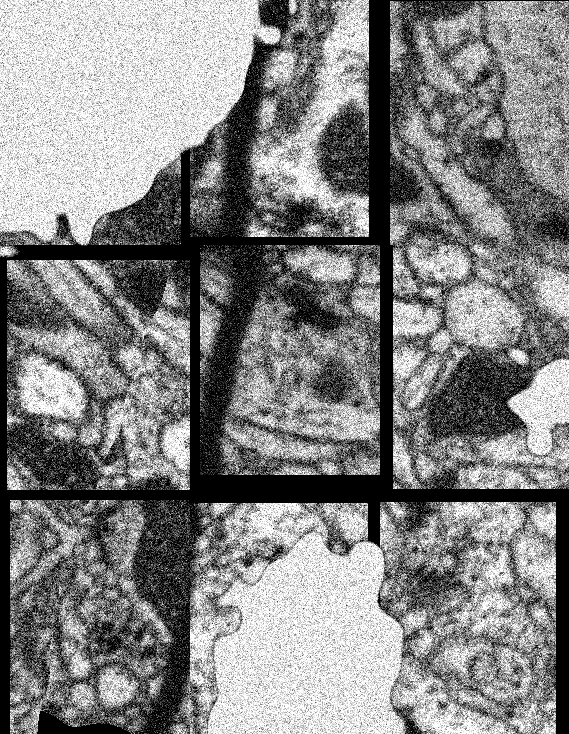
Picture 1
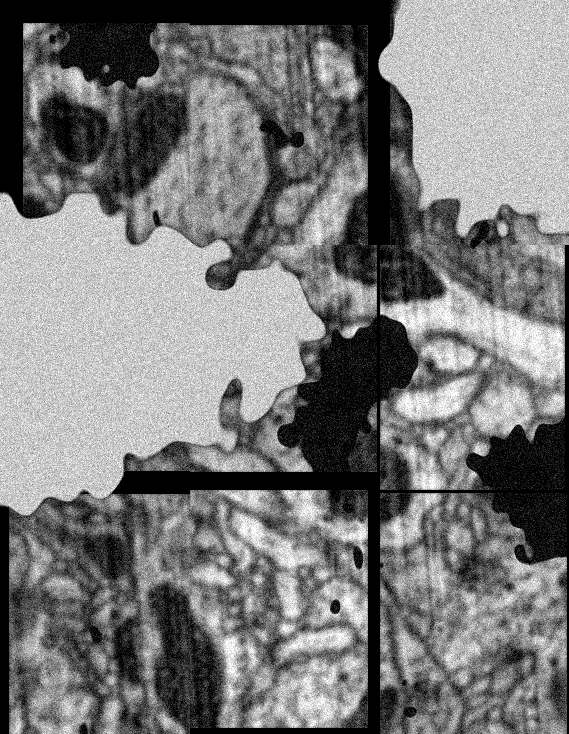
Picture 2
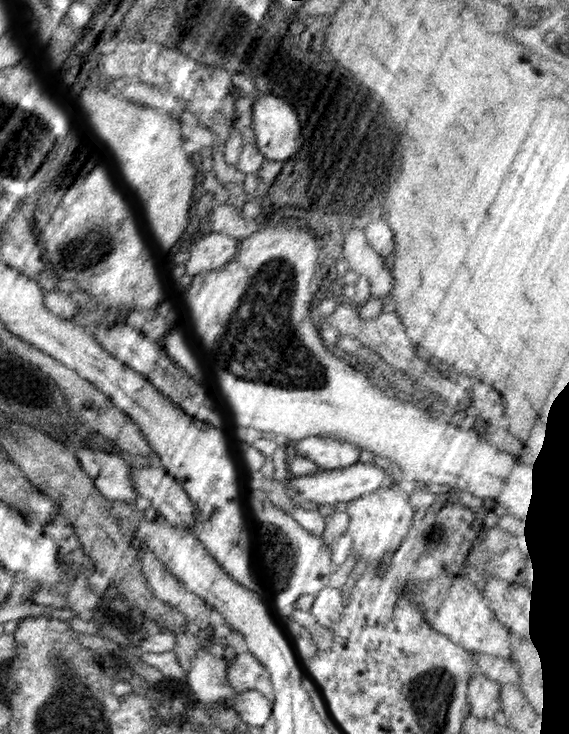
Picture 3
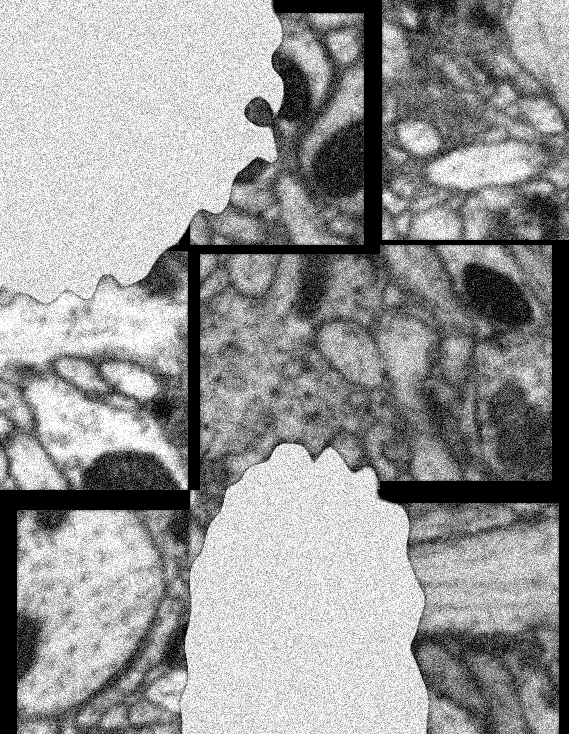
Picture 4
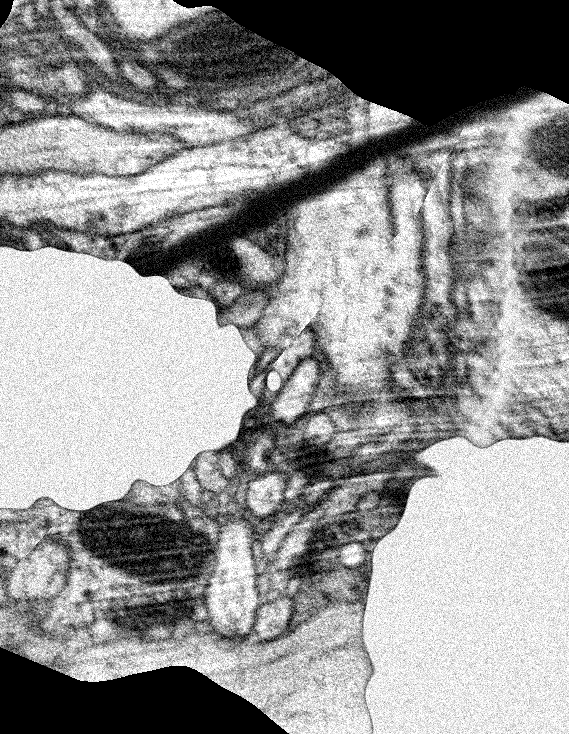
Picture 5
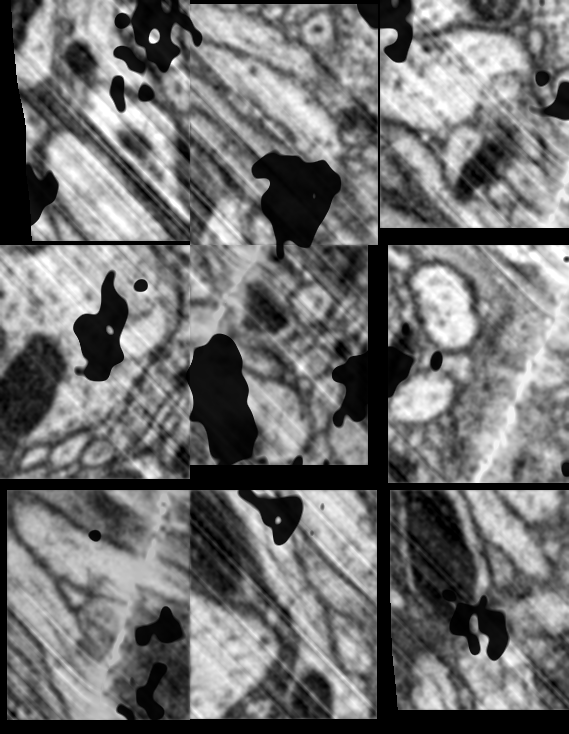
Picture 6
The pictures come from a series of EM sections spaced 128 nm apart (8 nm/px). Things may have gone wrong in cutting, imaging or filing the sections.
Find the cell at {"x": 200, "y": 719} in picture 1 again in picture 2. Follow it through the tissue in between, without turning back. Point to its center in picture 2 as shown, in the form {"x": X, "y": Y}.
{"x": 336, "y": 712}

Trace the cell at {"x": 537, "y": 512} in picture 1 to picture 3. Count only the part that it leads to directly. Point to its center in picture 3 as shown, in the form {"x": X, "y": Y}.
{"x": 484, "y": 698}

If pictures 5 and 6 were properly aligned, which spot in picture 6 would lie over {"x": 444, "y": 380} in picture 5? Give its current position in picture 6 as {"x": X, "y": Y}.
{"x": 132, "y": 466}

